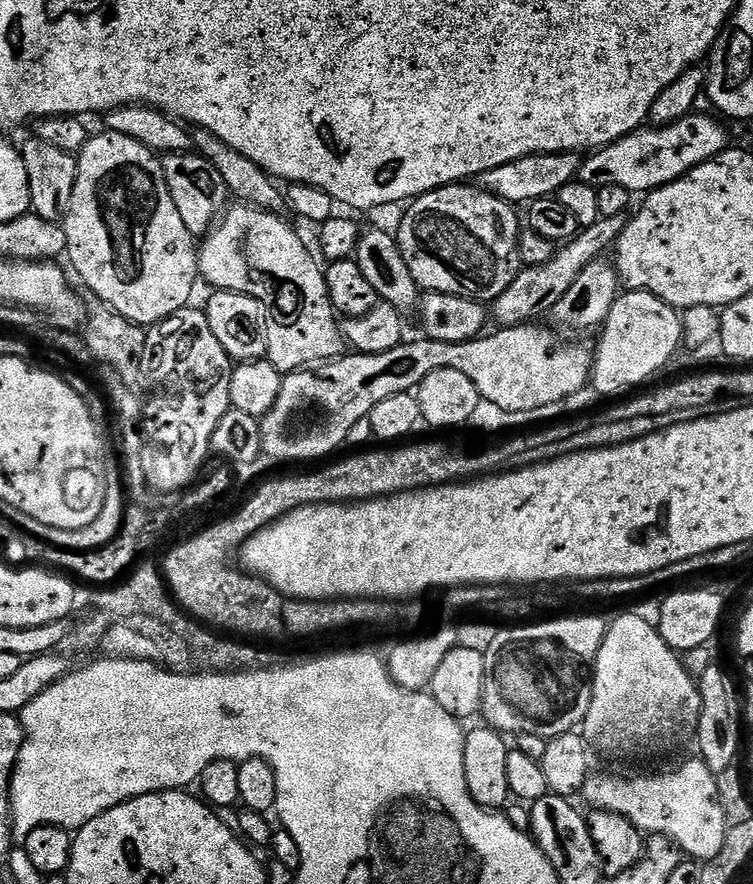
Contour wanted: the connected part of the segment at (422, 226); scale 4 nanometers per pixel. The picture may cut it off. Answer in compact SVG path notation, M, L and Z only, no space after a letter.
M468 182L448 184L444 188L436 188L424 196L417 196L407 205L408 213L400 220L398 239L402 258L406 258L406 266L410 266L410 274L414 274L414 282L425 293L437 292L461 296L467 300L491 302L497 300L514 282L520 273L520 234L522 220L516 217L517 209L502 198L485 192L479 186Z

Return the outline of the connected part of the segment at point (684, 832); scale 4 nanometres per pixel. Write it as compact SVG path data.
M693 758L669 772L656 772L653 776L596 776L589 778L582 789L582 797L589 809L598 812L613 812L626 818L635 828L652 836L665 836L680 847L685 857L697 862L713 860L722 850L729 826L716 785L717 773L705 766L703 760Z

